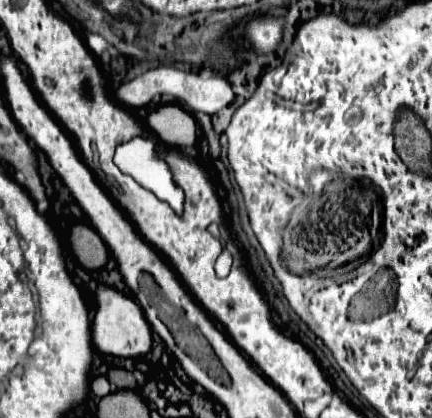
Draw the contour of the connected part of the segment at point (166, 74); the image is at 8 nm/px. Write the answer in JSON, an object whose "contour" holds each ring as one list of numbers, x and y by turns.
{"contour":[[173,66,153,68,145,74,141,74,141,76,137,76,135,80,131,80,127,84,121,84,115,94,123,104,135,106,135,108,145,106,147,102,151,102,151,98,155,94,169,94,169,96,177,98,179,102,183,102,191,112,205,112,205,114,215,114,233,100,233,92,231,92,231,86,229,86,227,78,217,76,217,74,209,74,209,72,203,72,203,74,183,72,183,70,173,68]]}

